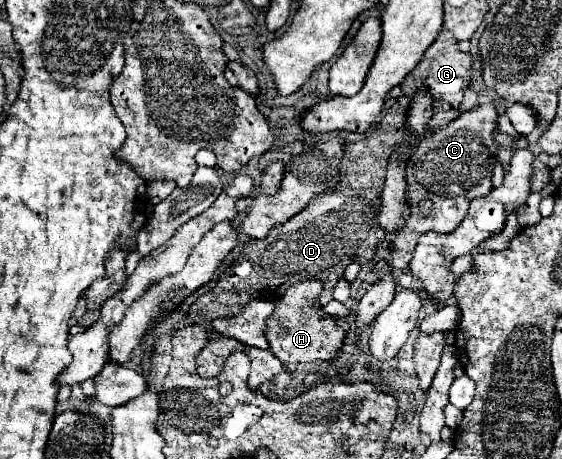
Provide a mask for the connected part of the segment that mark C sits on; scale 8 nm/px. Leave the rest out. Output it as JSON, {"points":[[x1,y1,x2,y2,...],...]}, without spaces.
{"points":[[493,102,477,106,469,112,463,112,449,126,435,130,419,144,411,160,407,162,407,182,409,182,409,204,411,214,407,224,393,238,391,266,409,268,417,238,423,232,435,230,449,234,453,232,467,214,469,202,491,192,491,172,495,156,495,124,497,124,497,106]]}

